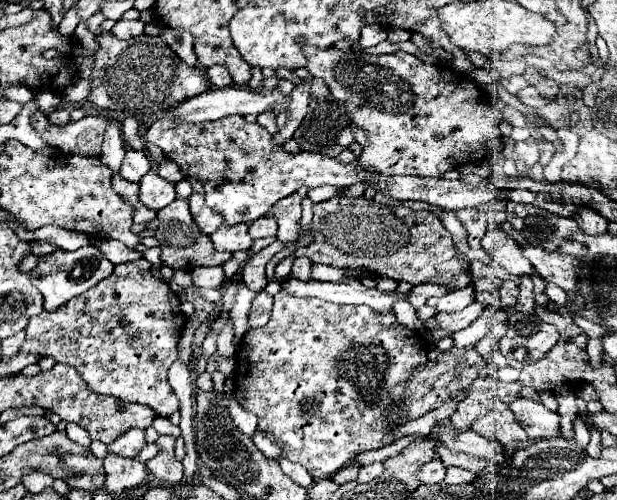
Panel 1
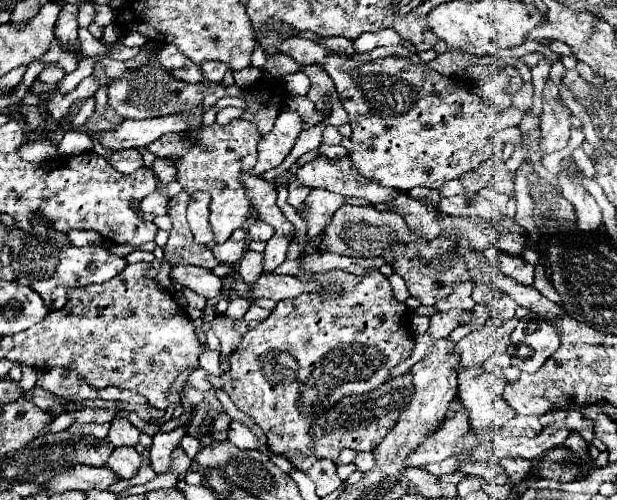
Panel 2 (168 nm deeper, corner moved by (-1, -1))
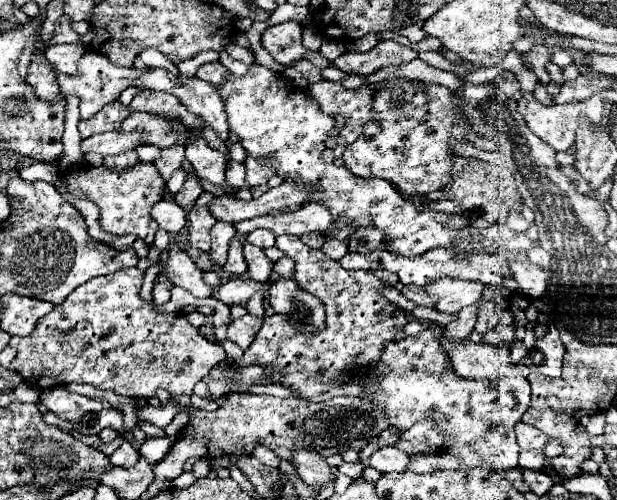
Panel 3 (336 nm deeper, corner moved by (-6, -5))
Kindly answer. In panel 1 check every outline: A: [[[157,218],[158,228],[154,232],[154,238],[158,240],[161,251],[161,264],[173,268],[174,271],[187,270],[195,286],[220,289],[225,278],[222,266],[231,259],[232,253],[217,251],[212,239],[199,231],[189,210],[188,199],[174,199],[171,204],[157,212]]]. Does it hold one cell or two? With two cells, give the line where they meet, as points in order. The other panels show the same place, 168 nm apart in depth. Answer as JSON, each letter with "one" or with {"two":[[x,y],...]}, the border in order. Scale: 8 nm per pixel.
{"A":{"two":[[221,266],[201,265],[194,267],[190,272]]}}

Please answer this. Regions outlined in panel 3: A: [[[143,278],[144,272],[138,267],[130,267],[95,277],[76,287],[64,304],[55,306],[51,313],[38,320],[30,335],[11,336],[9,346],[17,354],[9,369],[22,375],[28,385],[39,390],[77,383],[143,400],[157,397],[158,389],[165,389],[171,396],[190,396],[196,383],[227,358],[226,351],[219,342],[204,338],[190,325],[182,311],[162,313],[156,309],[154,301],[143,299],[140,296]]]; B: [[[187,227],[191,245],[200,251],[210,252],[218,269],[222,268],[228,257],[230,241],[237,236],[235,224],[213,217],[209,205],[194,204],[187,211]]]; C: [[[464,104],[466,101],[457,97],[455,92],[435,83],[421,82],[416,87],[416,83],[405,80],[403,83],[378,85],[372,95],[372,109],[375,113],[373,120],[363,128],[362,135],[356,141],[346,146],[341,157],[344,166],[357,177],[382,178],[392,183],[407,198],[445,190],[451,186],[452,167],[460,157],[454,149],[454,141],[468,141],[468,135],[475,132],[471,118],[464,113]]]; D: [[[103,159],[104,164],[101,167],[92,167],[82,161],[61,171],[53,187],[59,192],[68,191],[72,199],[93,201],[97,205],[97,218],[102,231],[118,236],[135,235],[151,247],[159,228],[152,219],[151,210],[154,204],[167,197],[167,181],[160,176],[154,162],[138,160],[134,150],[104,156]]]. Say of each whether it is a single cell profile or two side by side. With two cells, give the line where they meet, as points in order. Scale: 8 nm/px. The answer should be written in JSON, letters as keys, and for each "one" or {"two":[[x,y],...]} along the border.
{"A":"one","B":{"two":[[217,219],[209,228],[210,251]]},"C":"one","D":{"two":[[140,162],[126,171],[120,172],[112,171],[103,166]]}}

